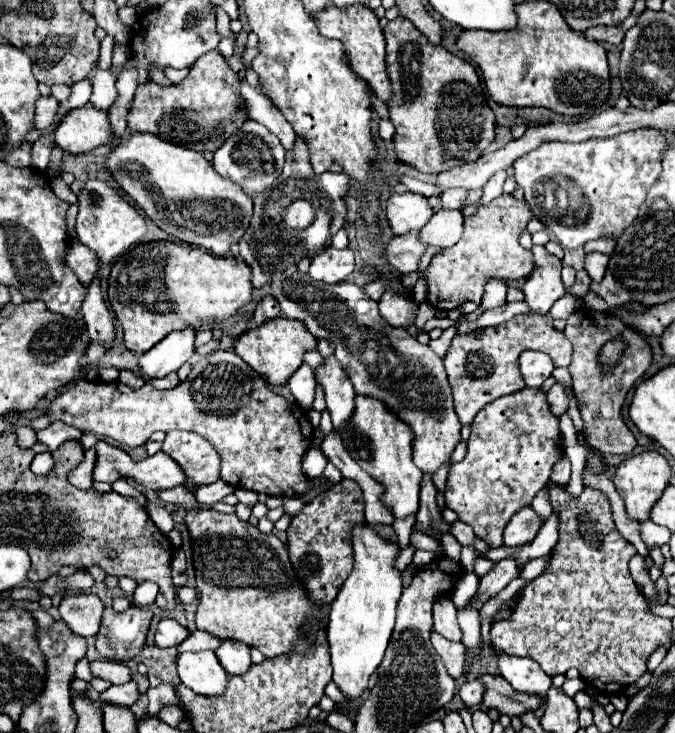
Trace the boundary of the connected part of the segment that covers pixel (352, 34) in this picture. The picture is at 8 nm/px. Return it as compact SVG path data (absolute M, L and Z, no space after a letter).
M350 6L350 8L342 8L342 10L340 8L324 8L316 16L316 26L322 36L336 38L344 44L344 50L348 54L348 62L350 62L352 70L360 78L370 80L374 94L382 102L388 102L392 96L392 88L390 88L386 60L384 60L386 58L386 42L384 42L384 34L382 34L376 14L368 6Z

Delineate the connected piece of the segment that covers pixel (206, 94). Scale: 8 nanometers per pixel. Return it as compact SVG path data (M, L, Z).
M218 50L208 52L196 60L180 84L140 84L128 112L128 128L132 132L154 134L166 142L196 152L216 152L224 140L228 140L248 120L248 112L242 106L238 88L240 78L232 72L228 60Z

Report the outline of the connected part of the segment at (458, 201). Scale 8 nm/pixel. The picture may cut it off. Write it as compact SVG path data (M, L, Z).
M448 188L446 192L442 192L442 208L462 208L462 204L468 198L468 190L466 188Z

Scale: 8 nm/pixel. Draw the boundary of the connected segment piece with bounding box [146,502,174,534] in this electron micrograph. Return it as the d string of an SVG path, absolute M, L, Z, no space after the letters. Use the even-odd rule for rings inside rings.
M148 502L148 504L146 504L146 512L150 512L150 518L154 520L154 524L158 524L158 528L160 528L164 534L168 534L168 532L174 528L172 514L170 514L166 508Z

